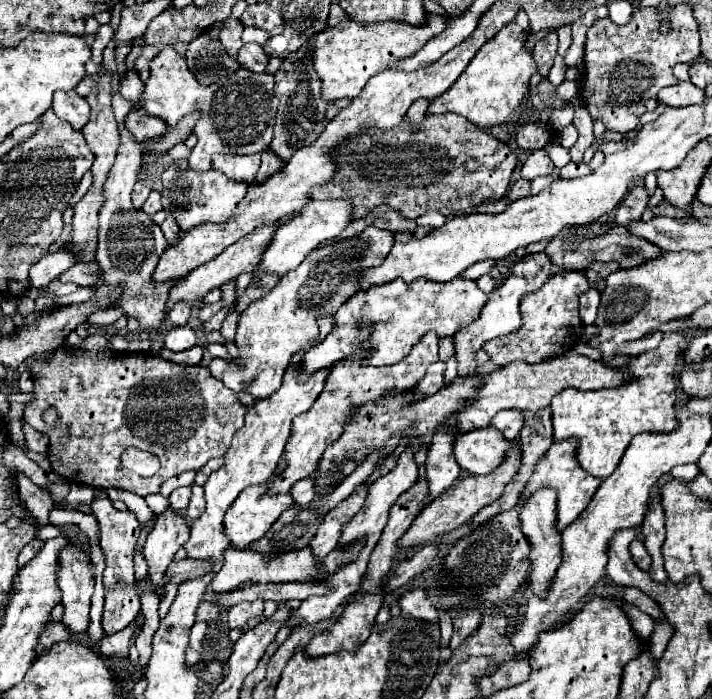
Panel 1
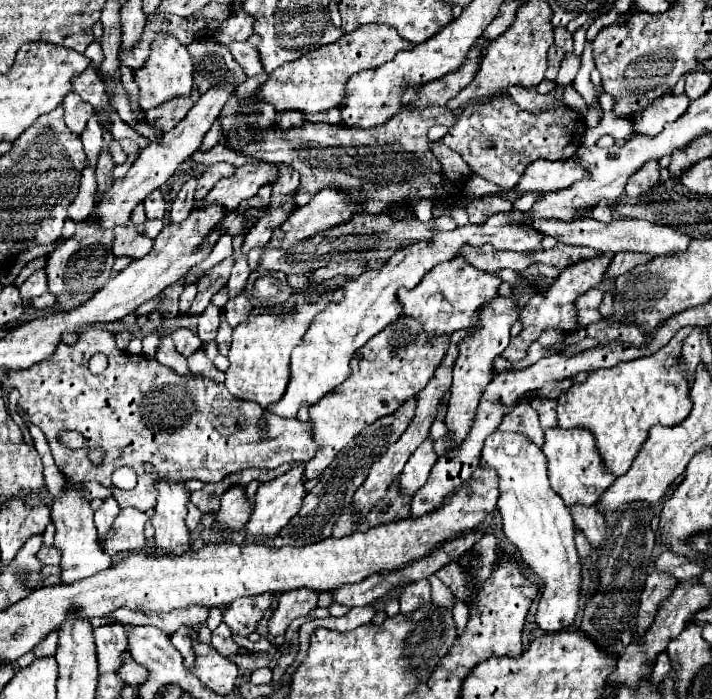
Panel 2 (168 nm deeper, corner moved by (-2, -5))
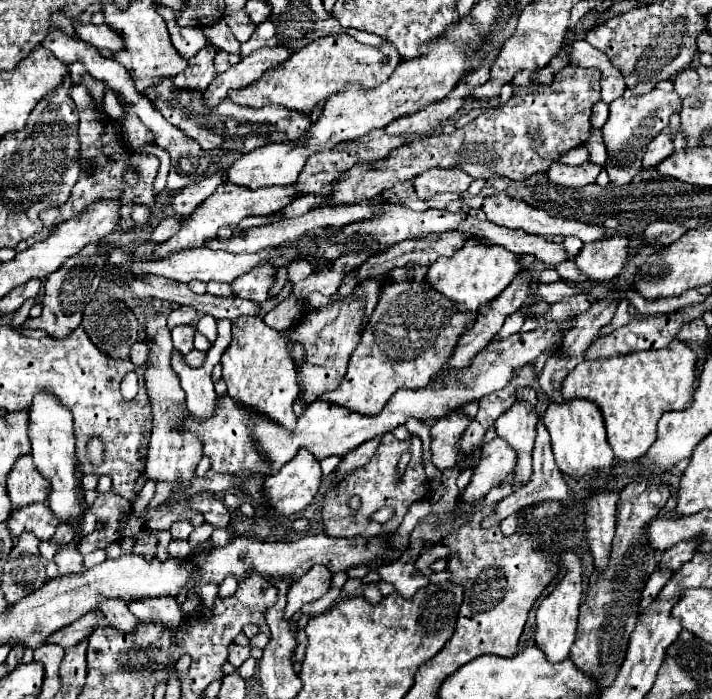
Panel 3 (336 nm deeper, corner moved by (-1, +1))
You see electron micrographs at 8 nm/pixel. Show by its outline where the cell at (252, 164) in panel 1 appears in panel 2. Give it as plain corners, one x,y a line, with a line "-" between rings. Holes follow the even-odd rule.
212,163
206,167
206,171
202,173
202,177
198,179
196,185
196,193
194,193
194,201
202,201
202,197
206,197
206,193
210,193
210,189
222,179
222,177
232,177
234,175
234,167
230,163

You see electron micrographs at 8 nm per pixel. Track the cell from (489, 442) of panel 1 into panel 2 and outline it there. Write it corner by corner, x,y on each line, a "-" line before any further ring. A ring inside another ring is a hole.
494,431
482,451
482,467
492,467
500,477
498,511
504,519
506,537
518,547
524,565
542,579
542,599
536,611
536,623
544,633
568,629
580,609
582,565
574,545
574,521
562,497
550,487
546,457
526,435

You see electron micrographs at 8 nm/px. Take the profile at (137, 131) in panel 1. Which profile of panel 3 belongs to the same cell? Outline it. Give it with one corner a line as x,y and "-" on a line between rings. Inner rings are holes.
201,49
197,55
189,59
189,67
185,73
173,77
173,85
177,91
199,91
203,93
209,83
215,79
213,57
217,49

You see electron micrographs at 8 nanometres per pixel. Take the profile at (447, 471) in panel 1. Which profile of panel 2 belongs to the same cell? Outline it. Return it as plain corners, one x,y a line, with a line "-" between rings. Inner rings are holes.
504,297
492,299
478,313
480,329
476,329
474,335
466,337
458,345
460,355
458,355
456,365
454,365
454,381
452,381
452,389
450,389
450,403
448,403
448,415
446,415
448,437
452,437
456,441
456,445
466,439
466,435
472,427
472,421
474,421
476,409
478,409
478,401
480,401
486,385
490,383
490,379
494,375
492,363
508,347
510,327
518,321
518,313
520,313
520,309
516,309
512,299
504,299

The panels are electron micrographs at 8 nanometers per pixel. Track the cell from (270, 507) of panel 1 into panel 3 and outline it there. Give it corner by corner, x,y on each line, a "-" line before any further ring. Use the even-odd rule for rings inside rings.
301,449
289,463
281,467
277,475
267,475
263,483
267,503
279,515
293,515
303,511
321,485
319,461
305,449

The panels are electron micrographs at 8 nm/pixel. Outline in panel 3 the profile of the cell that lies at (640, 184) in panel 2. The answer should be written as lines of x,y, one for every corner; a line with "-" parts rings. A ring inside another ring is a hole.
669,127
661,131
647,147
647,153
643,157
643,169
655,169
663,159
667,159
673,153
673,141
669,137

